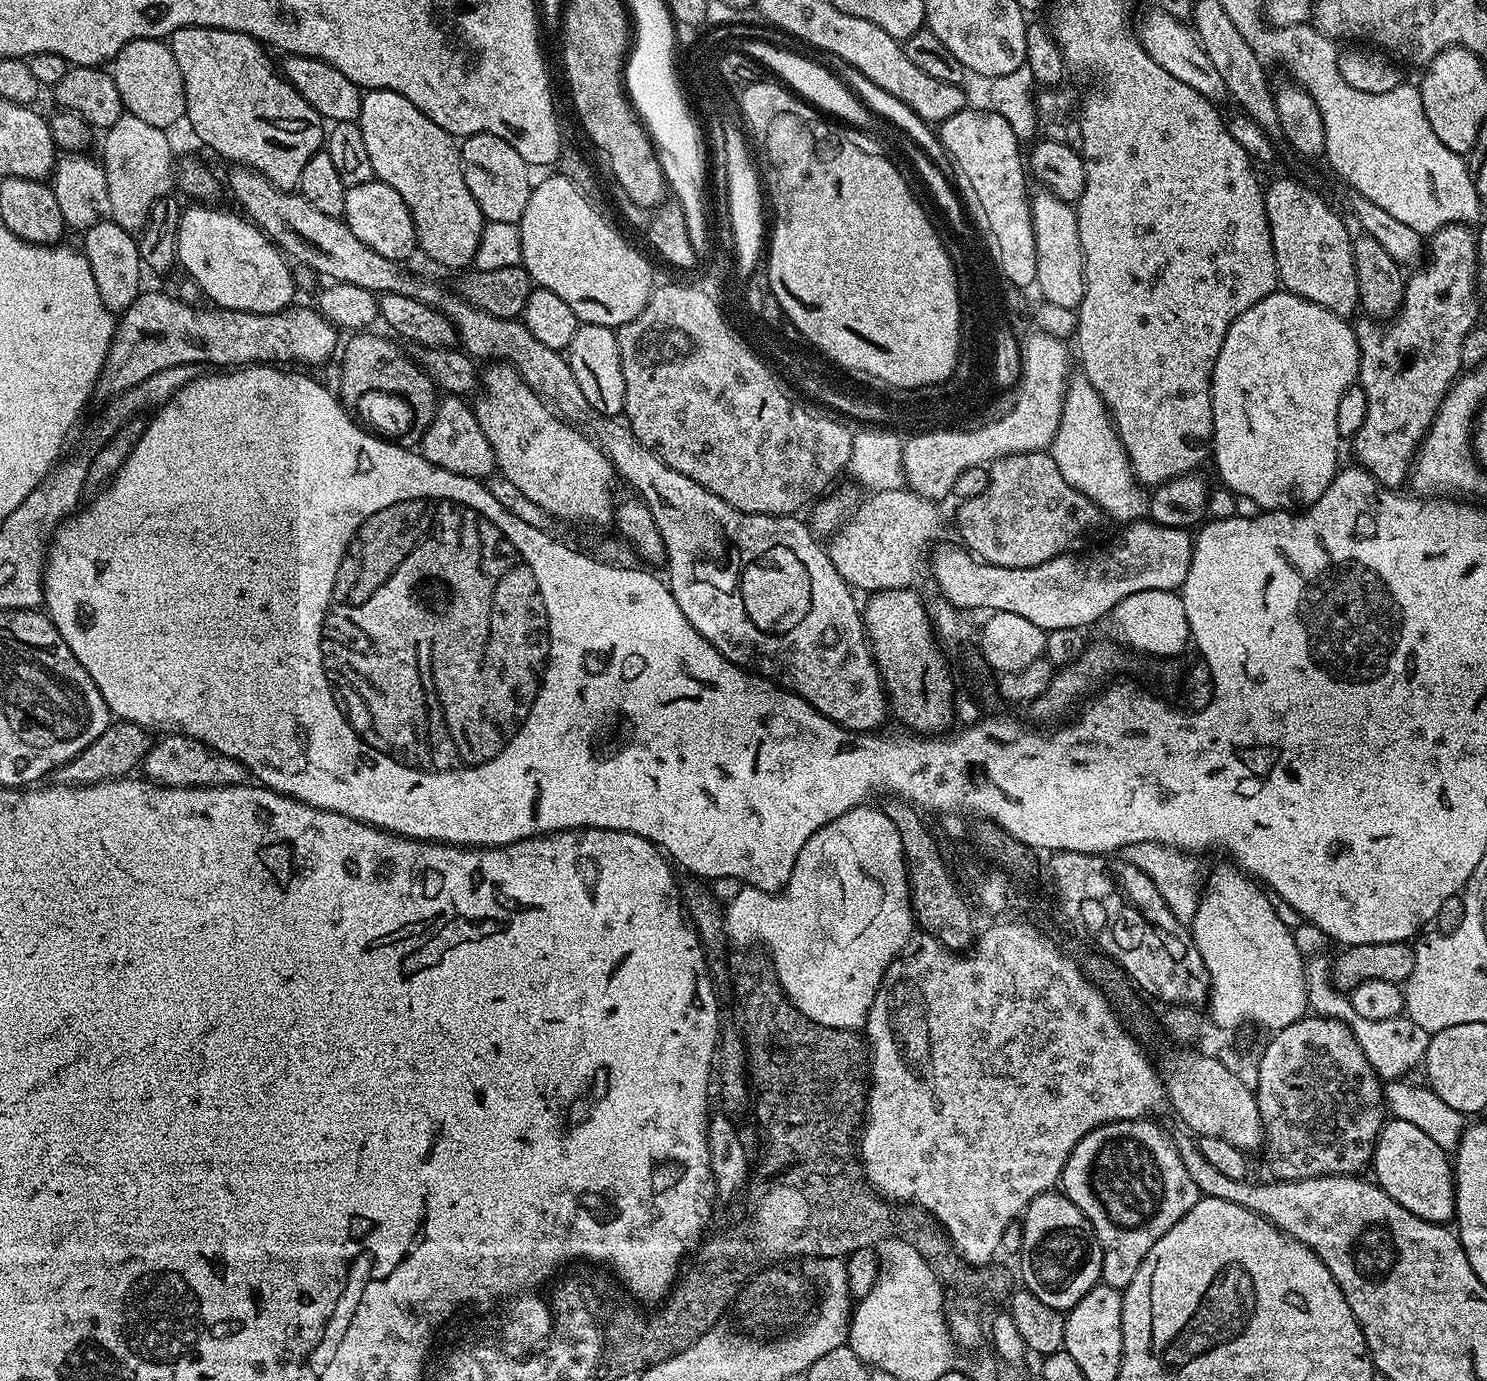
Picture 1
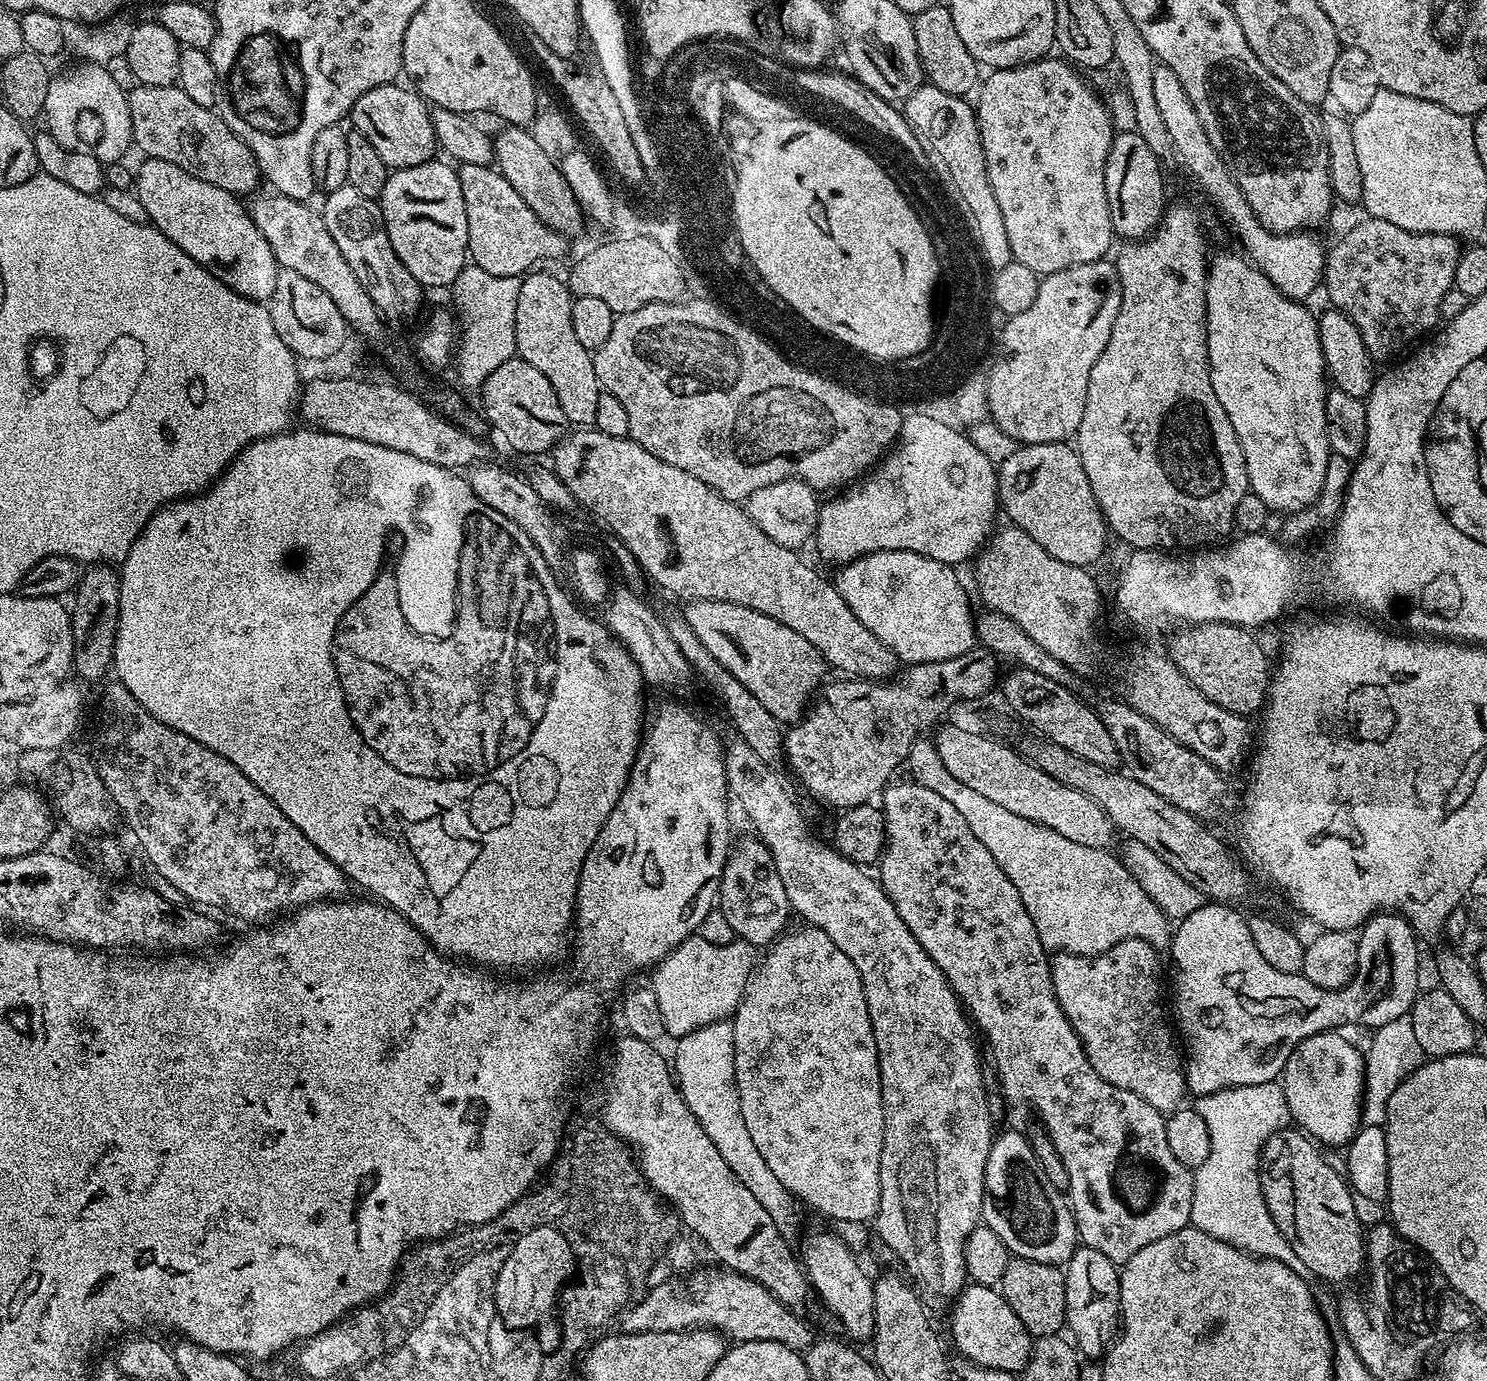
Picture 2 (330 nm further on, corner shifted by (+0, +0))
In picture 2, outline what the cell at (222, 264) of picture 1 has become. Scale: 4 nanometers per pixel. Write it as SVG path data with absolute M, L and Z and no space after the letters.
M145 159L143 163L134 172L134 191L138 202L146 206L152 227L166 234L178 250L186 250L194 262L210 270L230 290L251 300L271 300L281 267L276 263L274 250L270 250L270 242L254 226L251 211L240 205L241 197L214 186L214 182L202 182L202 178L186 174L186 170L170 162Z

